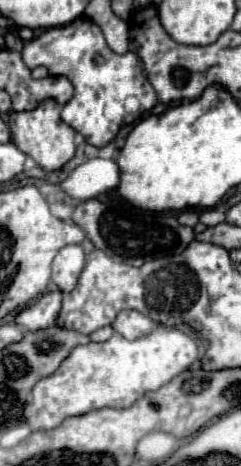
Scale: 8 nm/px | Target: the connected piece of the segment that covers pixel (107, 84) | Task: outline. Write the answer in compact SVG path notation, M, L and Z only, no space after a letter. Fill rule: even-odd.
M77 18L69 26L49 28L41 36L25 42L23 48L23 62L27 68L33 70L45 66L53 76L67 76L75 86L75 96L63 106L61 120L69 124L75 132L83 134L91 146L107 146L117 132L125 124L133 124L145 112L157 104L157 96L149 80L143 76L141 60L135 52L115 54L105 38L101 28L91 18ZM127 98L139 98L139 110L129 112L125 108Z

